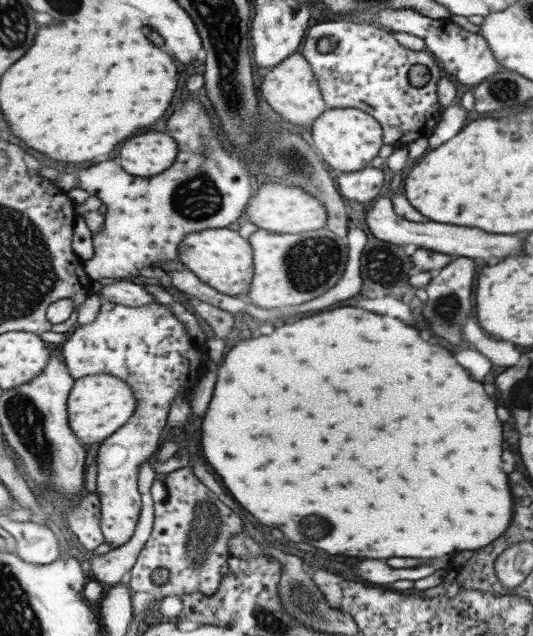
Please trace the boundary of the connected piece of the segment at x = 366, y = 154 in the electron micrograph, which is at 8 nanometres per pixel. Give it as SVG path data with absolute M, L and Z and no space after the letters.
M329 108L311 126L308 136L330 166L332 172L355 173L371 167L369 164L381 154L385 129L379 121L357 108Z

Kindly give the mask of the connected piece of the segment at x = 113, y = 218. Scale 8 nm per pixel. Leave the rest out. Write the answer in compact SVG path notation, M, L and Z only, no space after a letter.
M193 98L187 100L187 102L171 116L171 120L169 120L169 130L173 132L173 138L179 142L179 158L177 158L177 162L175 162L173 166L170 166L166 172L157 174L157 176L138 177L125 172L122 168L121 170L123 170L123 172L115 172L115 162L103 162L103 164L97 164L97 166L93 166L93 168L87 168L78 173L78 183L76 187L81 188L81 190L87 190L91 196L99 198L99 200L102 200L103 204L109 208L104 214L105 220L103 227L101 230L93 232L94 255L85 262L85 270L87 270L89 276L96 281L99 280L99 278L135 278L135 276L141 276L141 270L143 270L143 268L159 266L160 264L165 266L165 264L169 264L169 262L179 262L180 246L183 244L183 241L185 241L185 238L188 237L188 234L209 229L232 227L243 214L246 214L251 196L253 196L253 192L251 192L253 186L249 186L249 184L251 184L251 176L249 176L247 168L241 164L241 158L235 156L235 154L231 154L231 152L227 152L227 150L223 148L223 142L219 140L219 134L213 130L211 118L207 116L207 112L205 112L205 108L201 106L201 102L197 102L197 100L193 100Z

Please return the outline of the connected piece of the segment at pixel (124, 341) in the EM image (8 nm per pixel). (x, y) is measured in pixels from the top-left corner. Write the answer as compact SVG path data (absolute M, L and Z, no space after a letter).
M103 301L101 312L95 322L78 325L61 343L64 362L68 365L73 378L80 379L94 374L112 374L123 379L133 387L137 397L137 410L128 424L115 434L107 437L95 454L93 465L97 471L96 492L102 502L102 532L105 543L112 549L123 547L136 534L144 508L140 493L141 464L152 460L160 449L161 434L167 426L171 404L177 394L187 396L196 388L203 376L210 349L208 343L197 344L187 334L185 326L175 318L167 305L155 302L147 306L125 306L121 303Z

